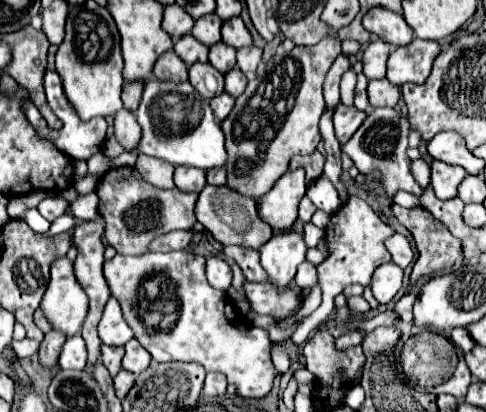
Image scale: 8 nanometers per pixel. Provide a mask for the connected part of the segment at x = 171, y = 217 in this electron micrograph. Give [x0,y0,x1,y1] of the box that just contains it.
[96,167,198,255]

